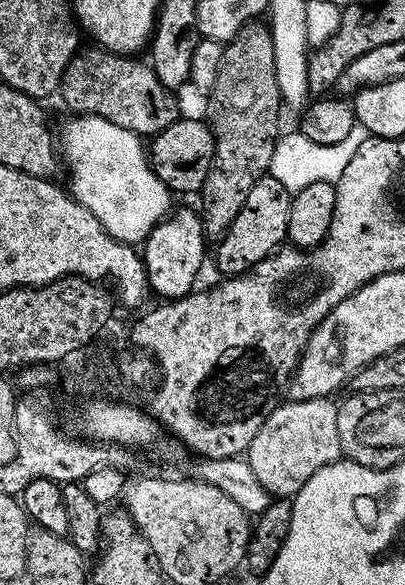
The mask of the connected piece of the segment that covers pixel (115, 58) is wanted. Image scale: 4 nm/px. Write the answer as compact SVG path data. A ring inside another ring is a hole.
M97 45L83 46L68 61L62 73L60 96L71 107L71 112L80 115L95 115L104 117L104 121L112 121L112 125L120 125L120 129L128 129L139 137L153 137L159 131L168 129L180 117L178 99L171 88L164 86L160 77L151 69L149 62L138 60L138 57L120 55L116 51L108 51Z

